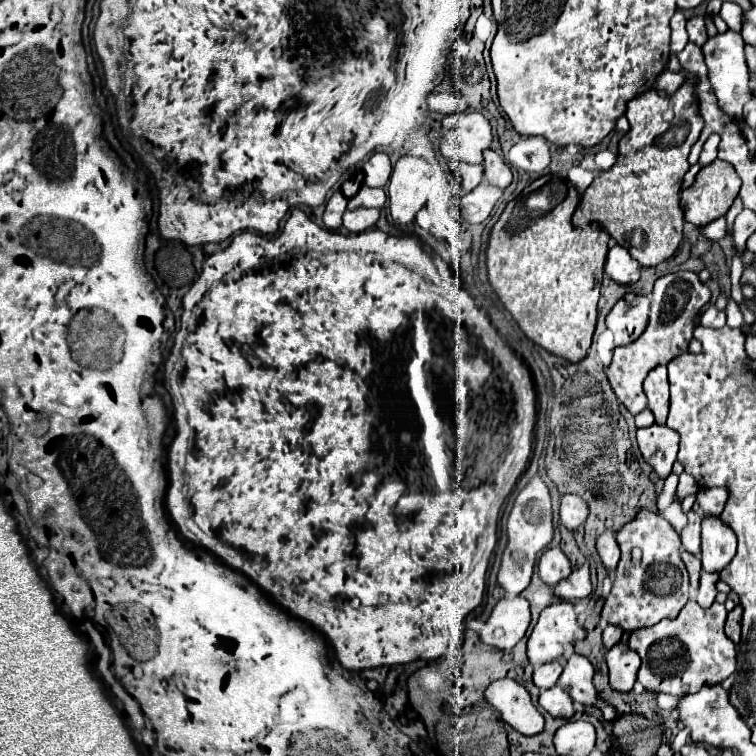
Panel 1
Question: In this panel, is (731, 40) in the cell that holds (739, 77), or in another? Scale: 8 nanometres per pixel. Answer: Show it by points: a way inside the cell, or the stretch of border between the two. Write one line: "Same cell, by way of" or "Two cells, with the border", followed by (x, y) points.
Same cell, by way of (737, 59)

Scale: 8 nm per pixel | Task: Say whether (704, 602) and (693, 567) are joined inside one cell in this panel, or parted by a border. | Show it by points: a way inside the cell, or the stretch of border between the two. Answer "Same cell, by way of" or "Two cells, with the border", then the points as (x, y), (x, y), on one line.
Two cells, with the border (694, 601), (694, 597), (697, 595), (697, 590), (699, 587), (700, 573), (702, 571)

